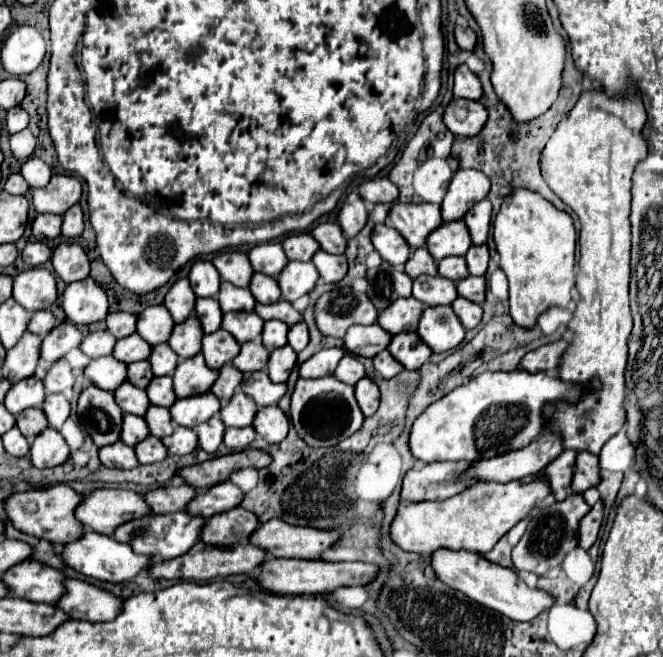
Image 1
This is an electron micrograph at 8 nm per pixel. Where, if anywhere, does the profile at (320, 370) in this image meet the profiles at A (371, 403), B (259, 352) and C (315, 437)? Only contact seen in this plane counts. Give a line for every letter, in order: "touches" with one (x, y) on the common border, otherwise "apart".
A: apart
B: apart
C: touches (316, 378)

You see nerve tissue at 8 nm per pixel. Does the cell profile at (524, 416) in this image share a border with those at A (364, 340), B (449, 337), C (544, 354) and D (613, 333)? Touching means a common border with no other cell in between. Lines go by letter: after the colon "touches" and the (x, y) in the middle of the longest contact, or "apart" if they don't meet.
A: apart
B: apart
C: touches (537, 372)
D: touches (560, 399)

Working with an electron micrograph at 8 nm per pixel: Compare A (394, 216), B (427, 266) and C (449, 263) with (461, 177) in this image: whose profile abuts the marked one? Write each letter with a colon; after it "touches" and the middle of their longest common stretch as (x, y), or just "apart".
A: touches (440, 213)
B: apart
C: apart

